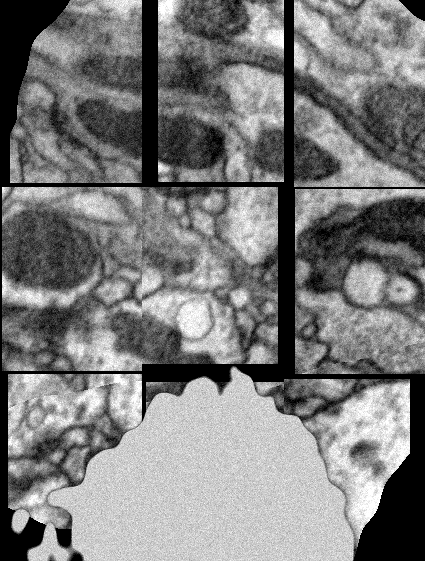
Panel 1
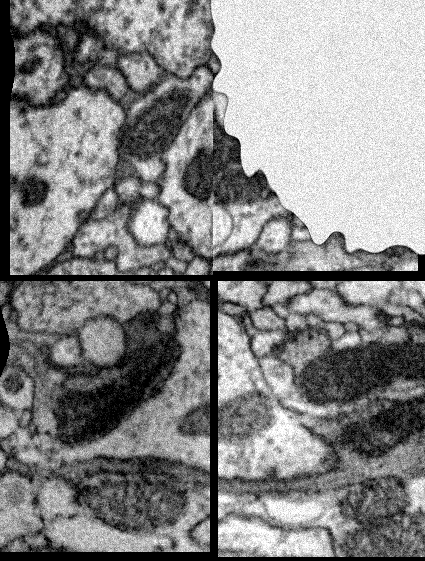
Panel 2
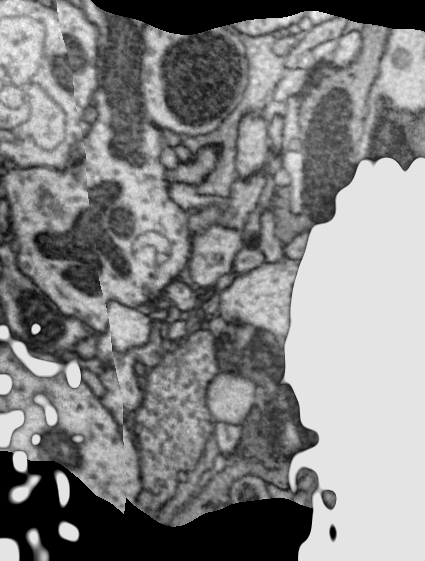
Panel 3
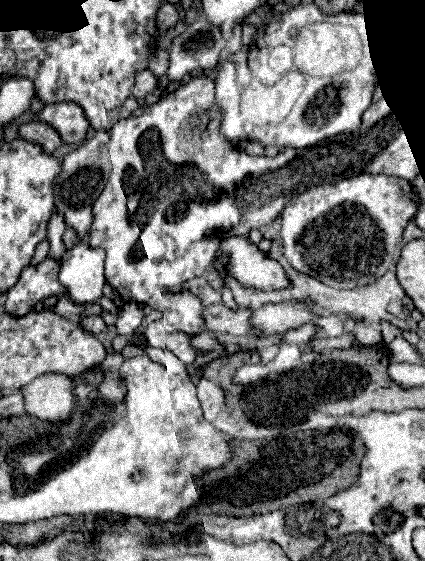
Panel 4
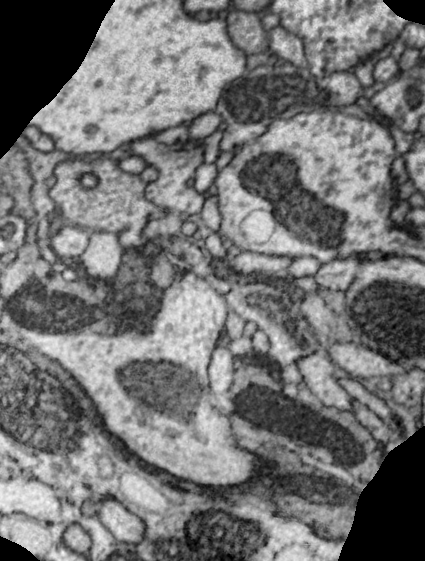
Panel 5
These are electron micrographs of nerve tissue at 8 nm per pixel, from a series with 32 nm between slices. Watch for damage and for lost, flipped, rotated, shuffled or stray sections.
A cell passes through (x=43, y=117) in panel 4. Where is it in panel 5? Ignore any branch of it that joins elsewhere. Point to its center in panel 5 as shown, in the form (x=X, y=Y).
(x=288, y=47)

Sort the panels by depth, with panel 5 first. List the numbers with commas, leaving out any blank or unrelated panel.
5, 1, 2, 3, 4

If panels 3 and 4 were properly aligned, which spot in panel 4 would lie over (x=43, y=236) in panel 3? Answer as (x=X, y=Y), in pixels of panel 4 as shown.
(x=158, y=134)

